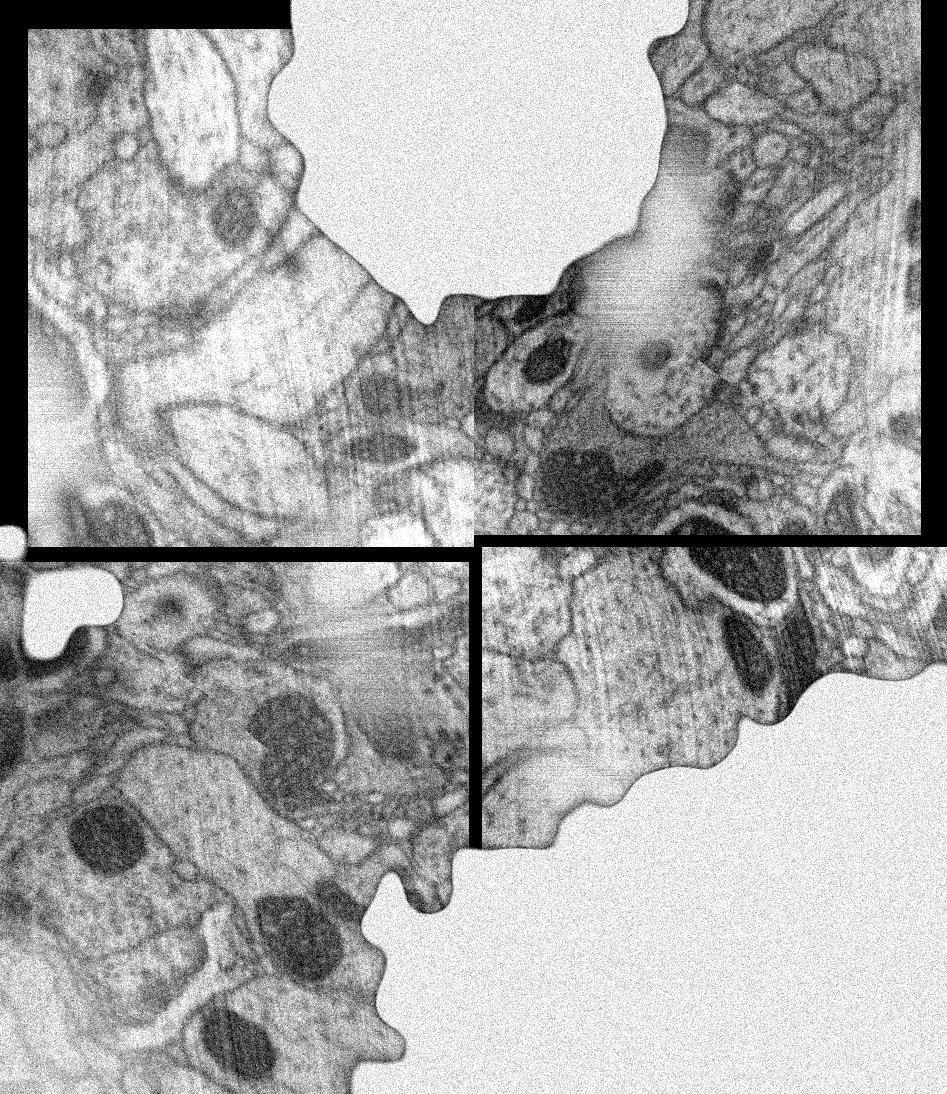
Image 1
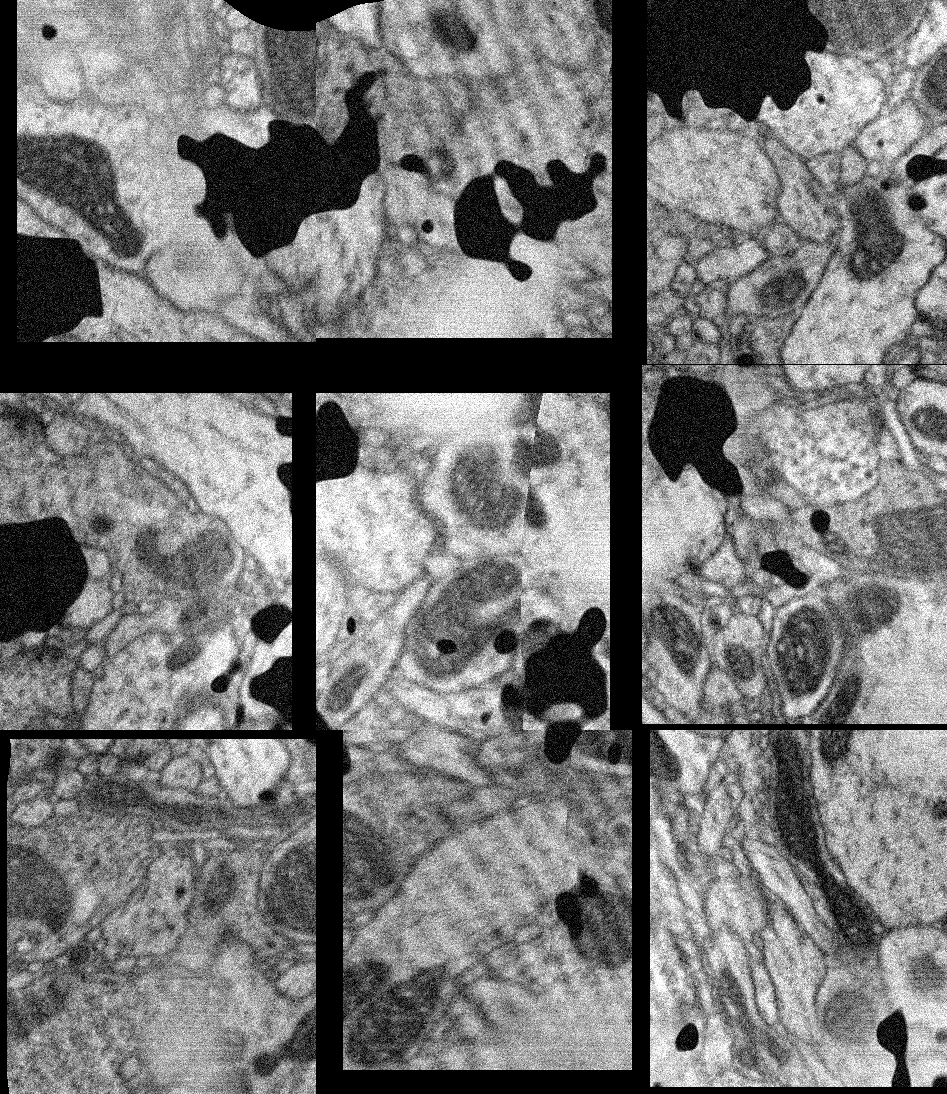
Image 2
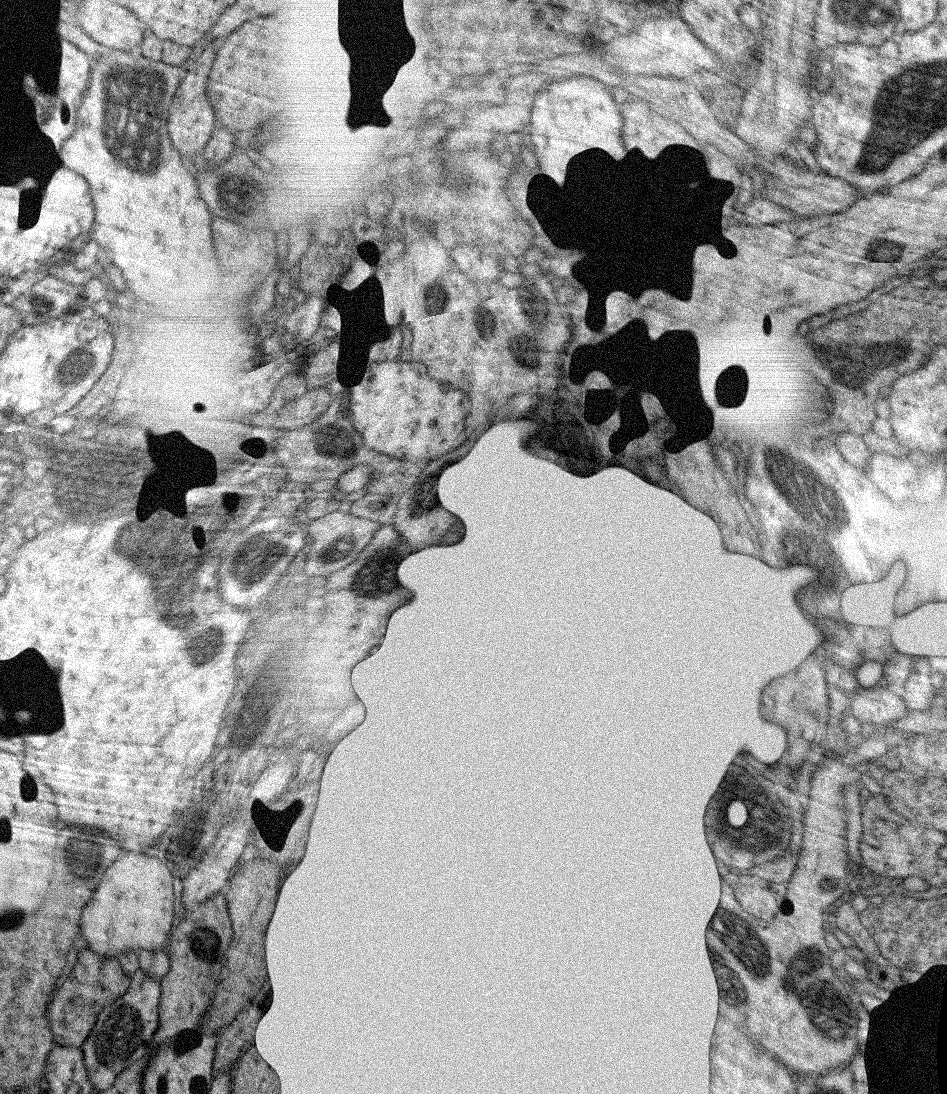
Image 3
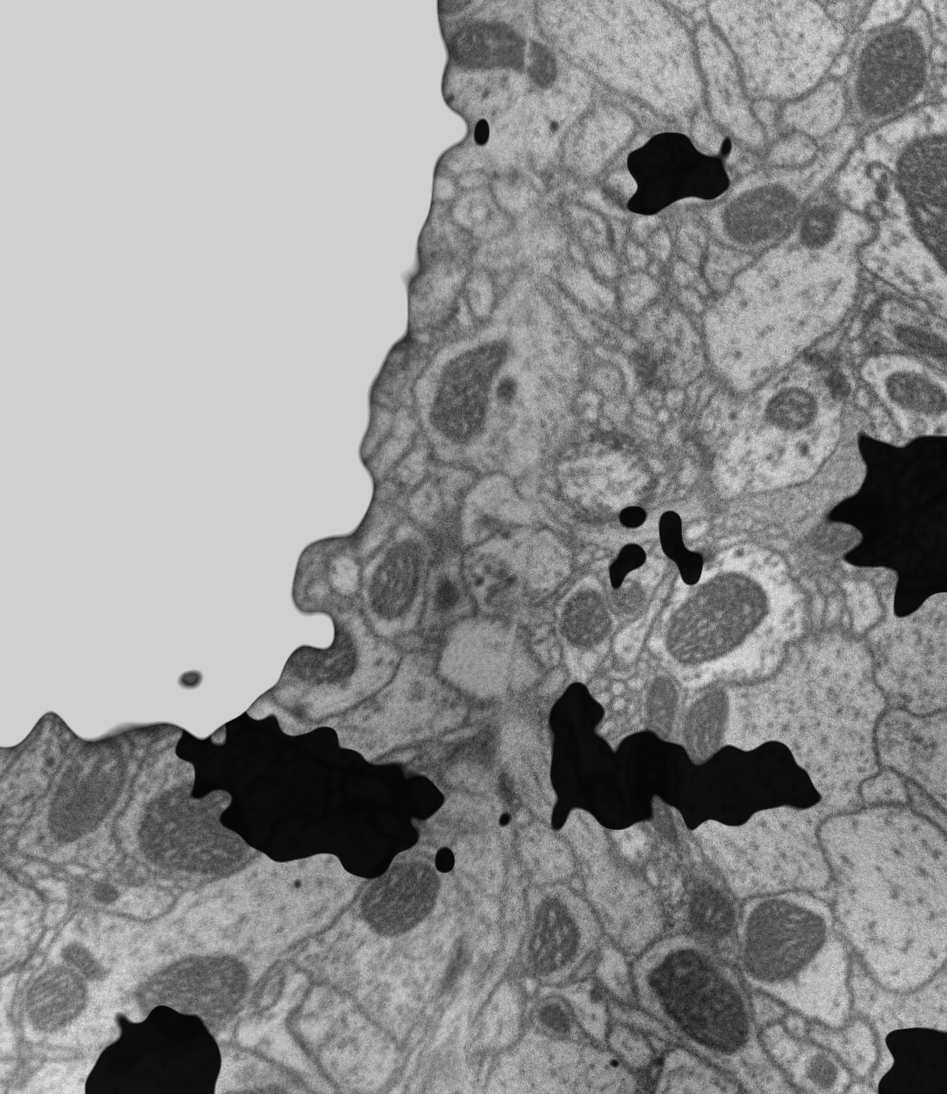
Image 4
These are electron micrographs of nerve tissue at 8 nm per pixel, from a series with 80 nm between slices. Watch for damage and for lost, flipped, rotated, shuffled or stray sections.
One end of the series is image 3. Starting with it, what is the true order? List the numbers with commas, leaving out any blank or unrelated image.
3, 2, 1, 4

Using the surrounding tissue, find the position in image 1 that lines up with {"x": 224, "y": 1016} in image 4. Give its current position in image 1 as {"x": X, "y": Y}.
{"x": 272, "y": 955}

